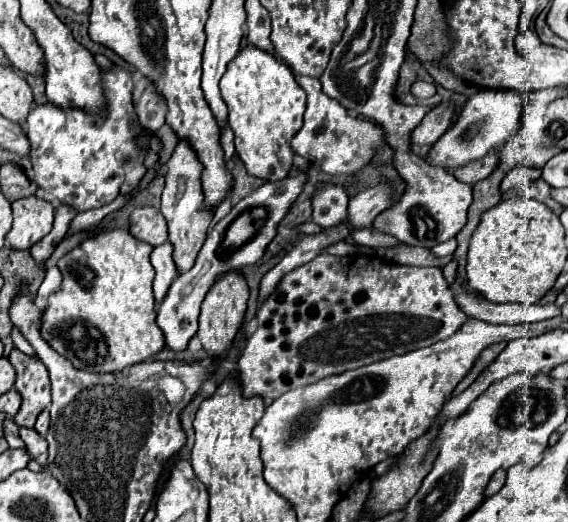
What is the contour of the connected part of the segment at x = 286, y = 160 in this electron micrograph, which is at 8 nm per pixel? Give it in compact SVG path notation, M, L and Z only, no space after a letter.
M248 44L228 64L220 80L220 90L230 112L228 124L234 132L236 152L246 164L248 174L264 180L286 178L294 156L290 140L300 130L306 112L306 94L294 80L290 68L266 50Z

